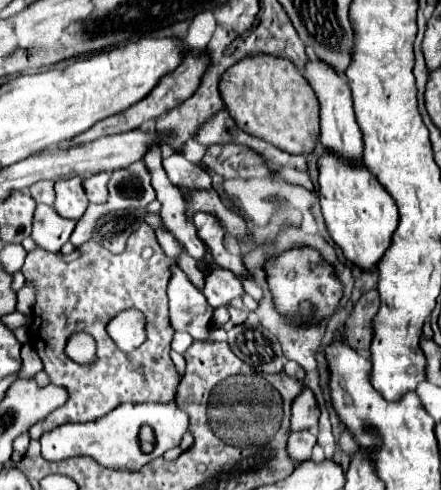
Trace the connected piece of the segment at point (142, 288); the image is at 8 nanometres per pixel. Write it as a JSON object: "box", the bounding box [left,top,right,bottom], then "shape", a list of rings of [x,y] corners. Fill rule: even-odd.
{"box":[21,223,181,437],"shape":[[[143,223],[127,239],[127,247],[119,255],[105,251],[105,247],[93,241],[81,245],[81,251],[81,259],[65,263],[61,255],[47,253],[37,247],[27,253],[25,265],[21,267],[21,273],[27,275],[27,281],[35,287],[31,325],[35,329],[35,347],[43,359],[49,381],[67,389],[69,393],[63,407],[55,409],[31,427],[31,437],[39,437],[41,433],[63,423],[97,421],[123,403],[169,403],[175,399],[177,385],[181,381],[169,357],[169,345],[173,339],[173,327],[167,313],[171,261],[163,255],[155,231]],[[145,247],[153,249],[149,259],[141,257]],[[131,307],[143,311],[147,317],[147,341],[137,351],[125,355],[113,347],[105,325],[113,315]],[[77,331],[85,331],[97,341],[97,363],[79,365],[65,355],[65,345]]]}

